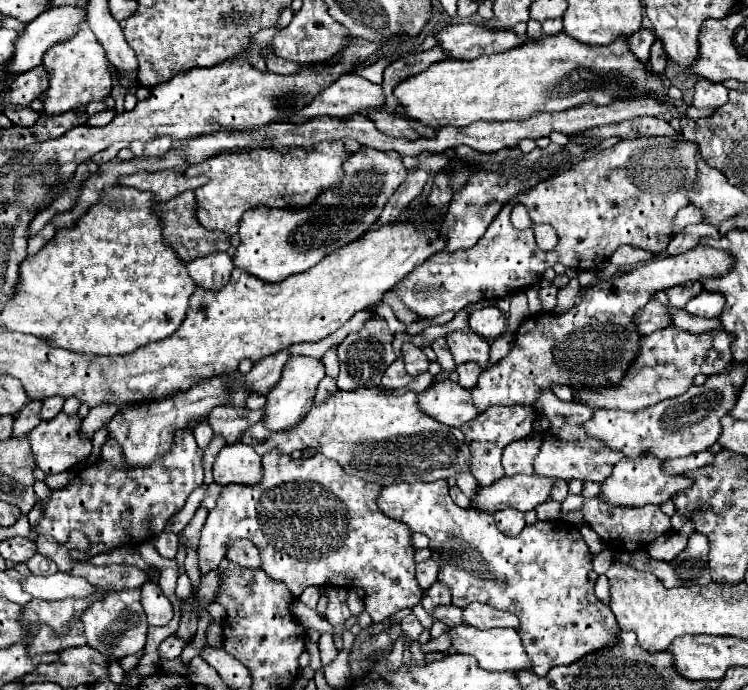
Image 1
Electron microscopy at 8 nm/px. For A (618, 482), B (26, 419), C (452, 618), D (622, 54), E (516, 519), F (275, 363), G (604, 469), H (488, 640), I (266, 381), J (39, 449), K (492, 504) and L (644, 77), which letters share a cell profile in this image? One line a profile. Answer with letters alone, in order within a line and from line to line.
A
B
C
D L
E
F I
G
H
J
K

